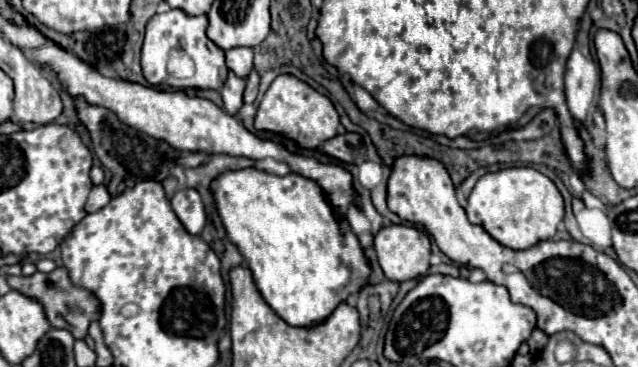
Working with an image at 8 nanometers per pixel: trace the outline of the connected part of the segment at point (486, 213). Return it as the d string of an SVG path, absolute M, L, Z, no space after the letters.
M512 167L512 169L502 169L496 173L486 173L476 181L476 185L468 197L468 203L466 203L466 215L474 225L482 225L504 247L528 249L528 247L536 245L538 241L554 237L558 223L564 217L564 199L560 195L558 187L546 175L538 173L532 167Z

